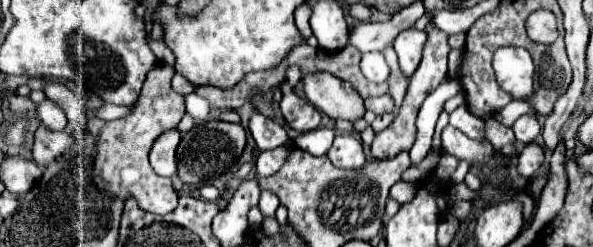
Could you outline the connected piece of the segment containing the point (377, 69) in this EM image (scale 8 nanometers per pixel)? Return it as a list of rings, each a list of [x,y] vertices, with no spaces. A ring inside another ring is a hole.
[[[367,52],[361,58],[361,72],[371,82],[385,82],[389,78],[389,66],[381,52]]]

